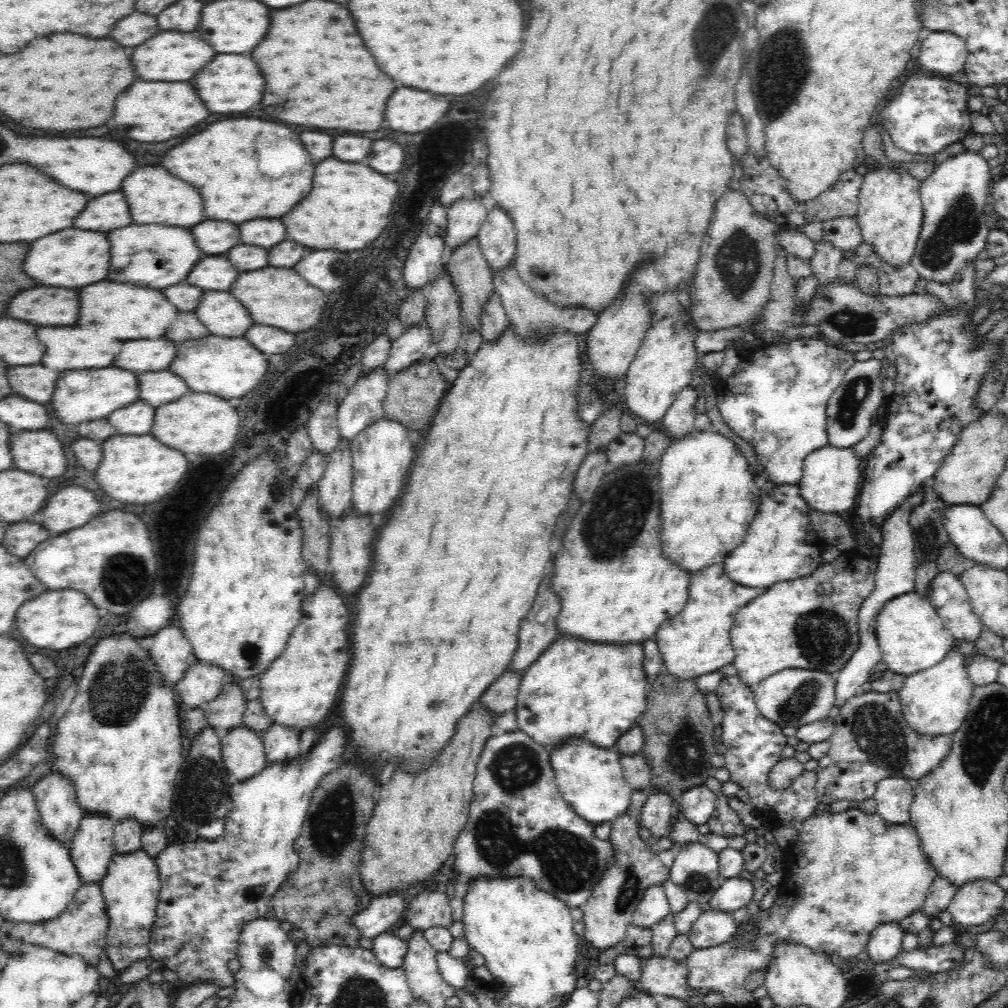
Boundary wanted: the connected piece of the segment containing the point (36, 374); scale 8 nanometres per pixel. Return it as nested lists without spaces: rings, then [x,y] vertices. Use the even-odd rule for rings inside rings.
[[[40,364],[22,366],[22,368],[6,368],[6,380],[12,386],[12,392],[22,394],[28,400],[44,404],[50,400],[54,392],[54,384],[60,378],[56,370],[48,370]]]

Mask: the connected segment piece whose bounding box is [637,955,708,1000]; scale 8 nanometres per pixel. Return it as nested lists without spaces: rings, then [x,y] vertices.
[[[654,955],[641,962],[637,986],[648,995],[664,995],[686,1000],[688,995],[706,995],[708,992],[690,991],[686,987],[688,970],[684,961],[666,955]]]

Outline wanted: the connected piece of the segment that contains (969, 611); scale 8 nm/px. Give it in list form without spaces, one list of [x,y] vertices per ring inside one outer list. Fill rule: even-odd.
[[[939,571],[928,583],[925,597],[933,605],[935,612],[941,618],[945,630],[949,631],[955,640],[975,642],[978,639],[984,625],[980,618],[978,618],[978,615],[974,613],[966,587],[959,579],[959,576],[952,572]]]

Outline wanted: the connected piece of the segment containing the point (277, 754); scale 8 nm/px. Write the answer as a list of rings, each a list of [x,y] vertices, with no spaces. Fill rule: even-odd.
[[[271,723],[263,732],[266,762],[287,761],[300,755],[301,731],[294,727],[286,727],[280,723]]]

